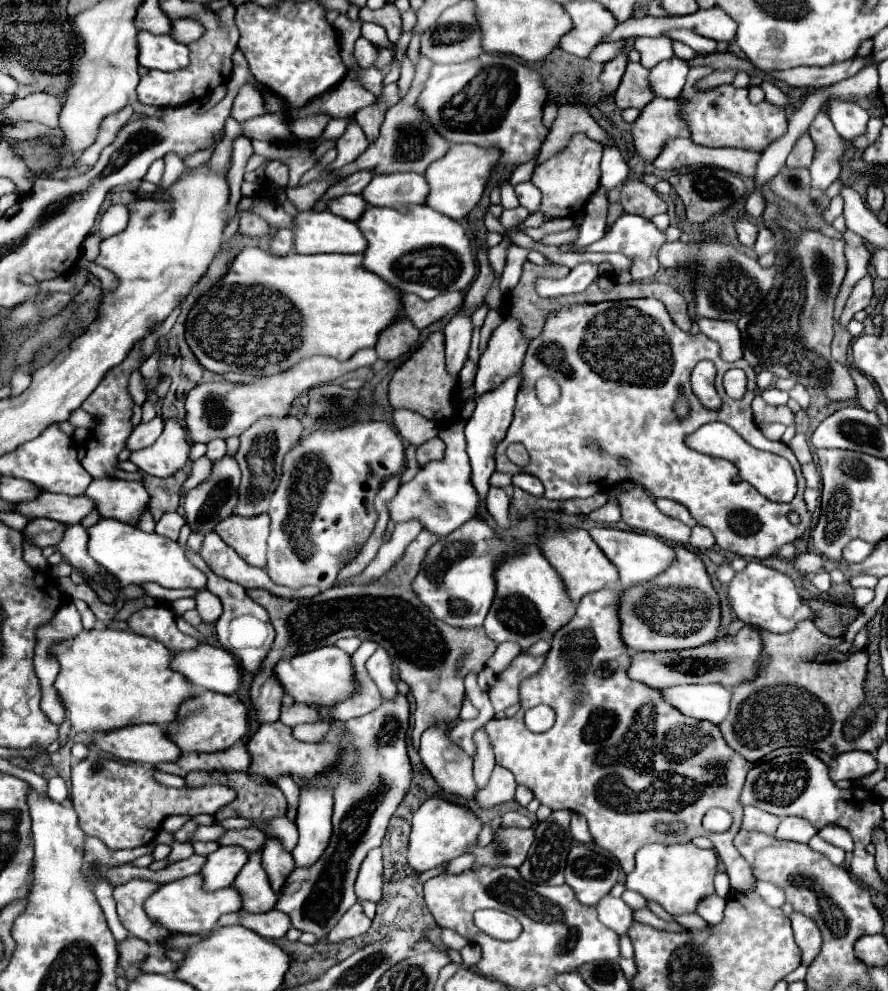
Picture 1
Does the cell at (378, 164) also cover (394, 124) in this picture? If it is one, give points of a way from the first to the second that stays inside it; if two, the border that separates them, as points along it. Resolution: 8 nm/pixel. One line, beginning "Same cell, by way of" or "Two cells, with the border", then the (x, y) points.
Same cell, by way of (389, 146)

